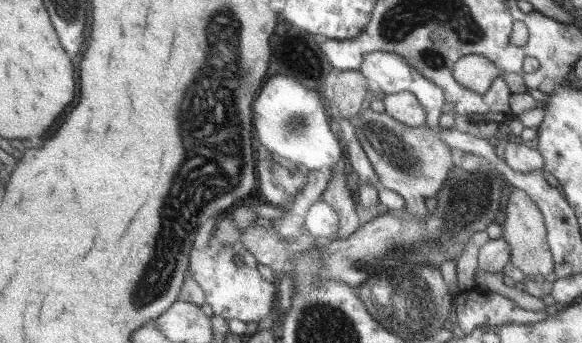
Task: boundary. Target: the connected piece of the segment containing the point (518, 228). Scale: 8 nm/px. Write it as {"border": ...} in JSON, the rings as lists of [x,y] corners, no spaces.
{"border":[[[510,186],[511,193],[505,209],[505,223],[501,238],[509,244],[511,257],[509,260],[514,266],[521,269],[525,277],[541,278],[549,275],[555,268],[555,259],[552,257],[551,245],[548,241],[547,223],[540,207],[525,193],[524,189]]]}

